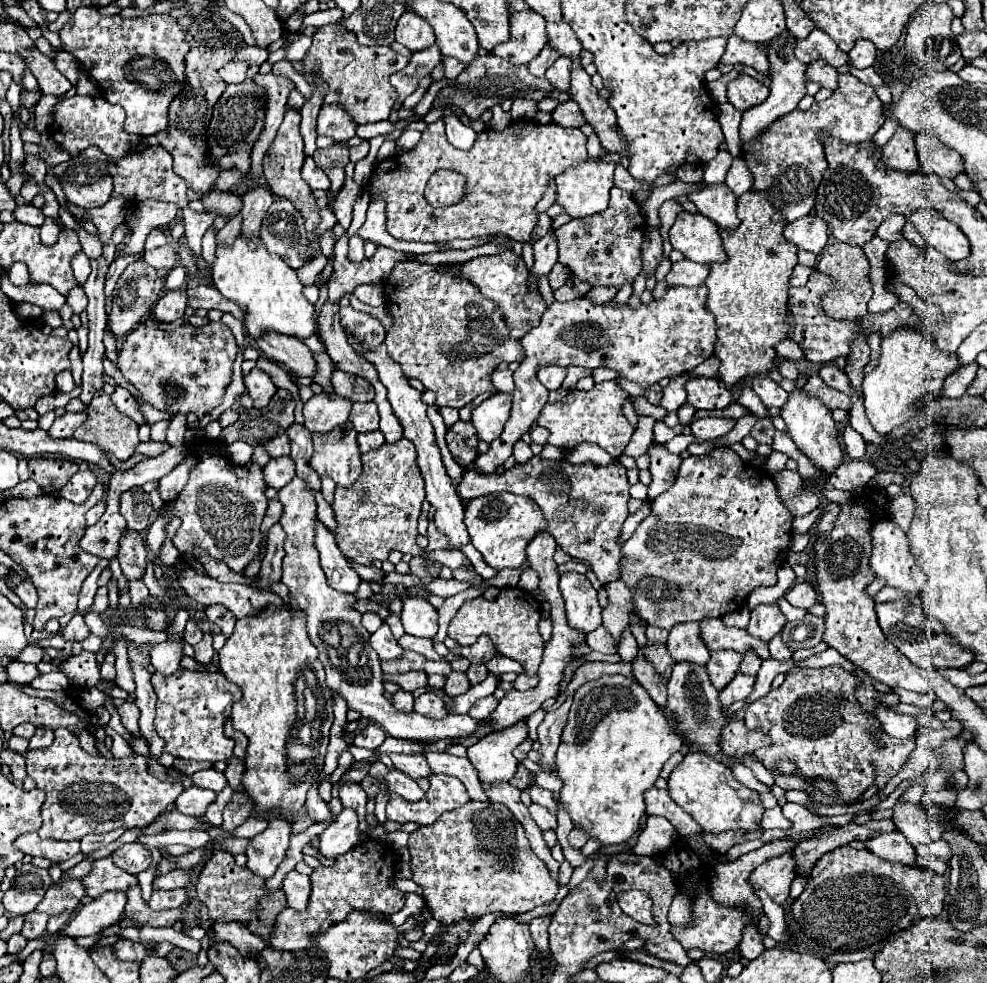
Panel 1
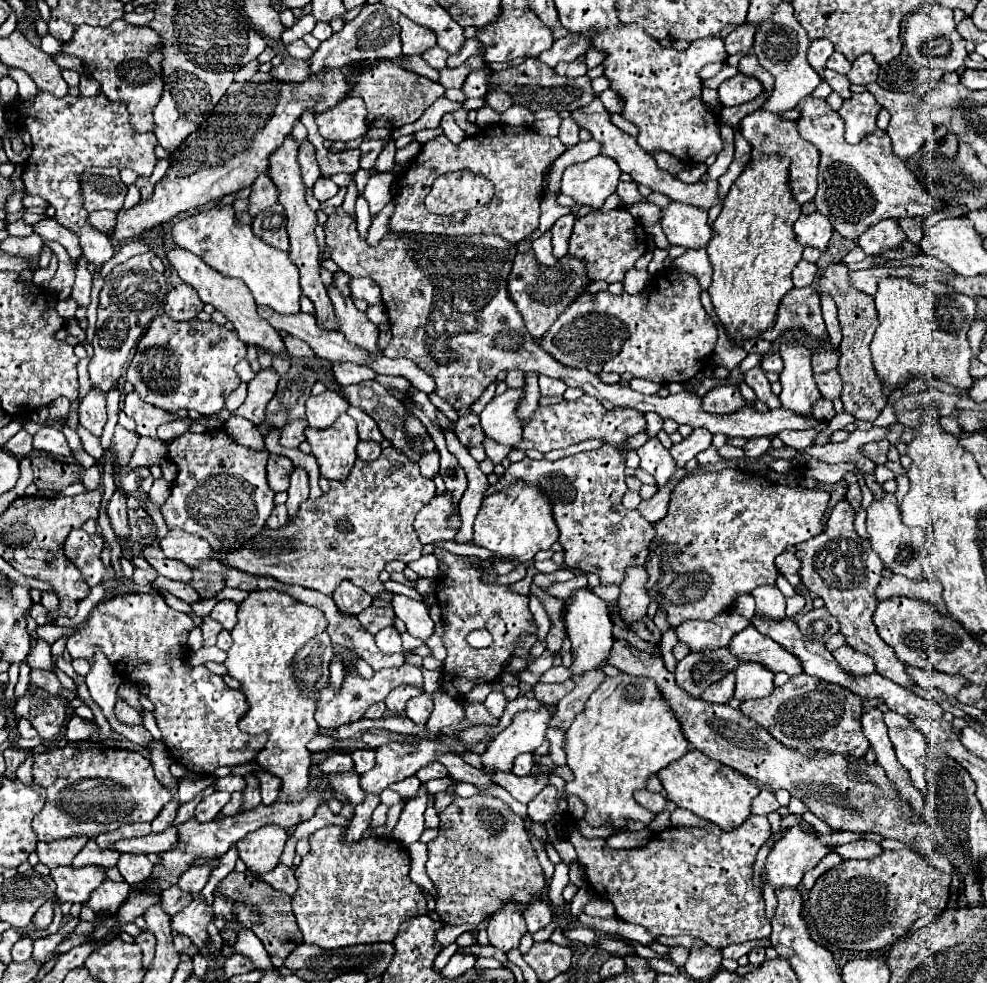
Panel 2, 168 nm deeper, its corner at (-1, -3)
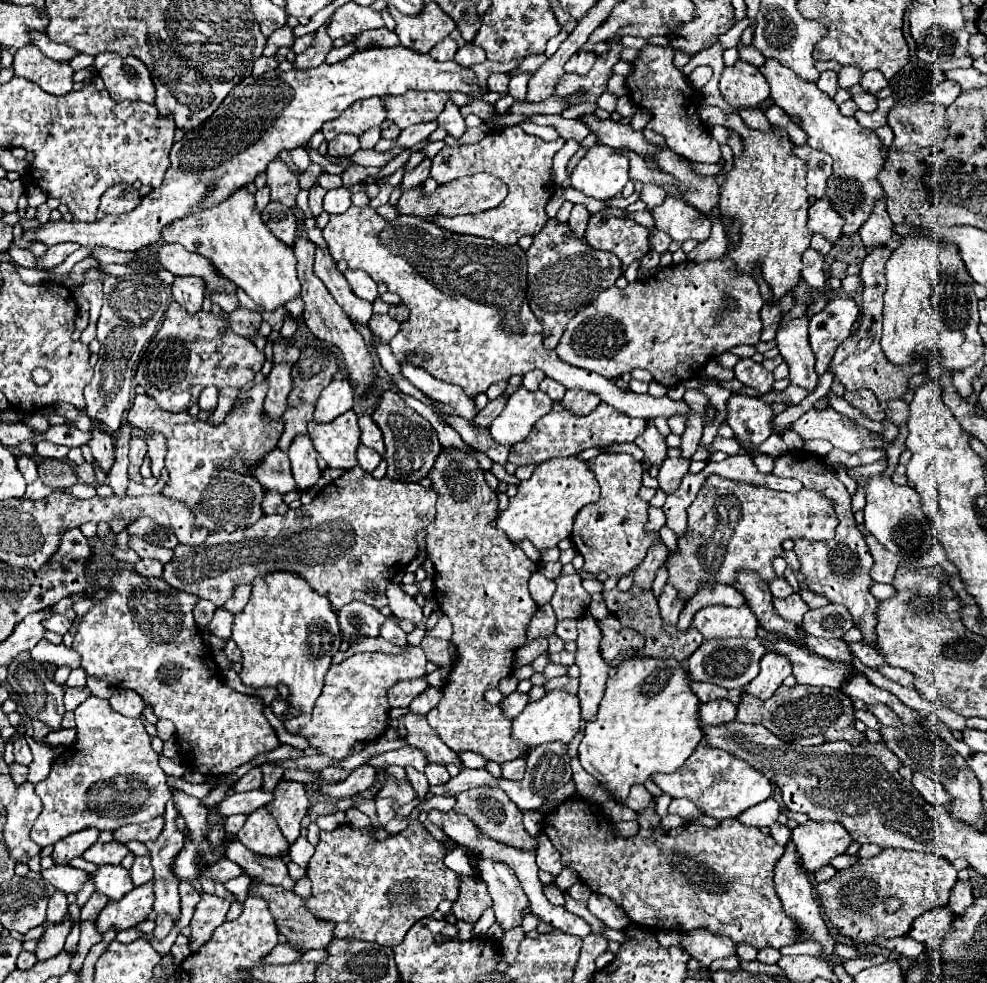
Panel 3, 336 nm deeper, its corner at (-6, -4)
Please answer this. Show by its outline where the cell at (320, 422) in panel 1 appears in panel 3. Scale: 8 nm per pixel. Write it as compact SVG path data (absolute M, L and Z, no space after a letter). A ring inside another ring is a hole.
M346 379L342 381L332 381L320 395L314 411L314 421L318 423L328 423L334 421L338 415L346 413L352 409L354 403L354 393L352 387Z

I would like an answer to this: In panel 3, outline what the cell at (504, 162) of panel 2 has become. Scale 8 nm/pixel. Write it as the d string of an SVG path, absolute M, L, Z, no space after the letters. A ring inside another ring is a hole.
M520 125L514 127L498 127L486 133L486 137L480 143L474 145L454 145L454 147L444 147L434 159L432 159L432 169L436 171L436 183L439 185L454 181L458 177L470 175L470 173L480 173L486 171L490 175L496 175L508 185L508 195L504 203L498 207L476 213L476 215L464 215L464 217L432 217L428 219L430 223L434 221L438 227L444 227L448 231L456 231L462 235L476 235L476 237L488 237L504 245L516 245L522 235L538 235L548 223L546 215L546 203L550 201L554 193L552 185L552 157L556 151L560 151L564 145L564 139L556 141L544 141L536 135L528 135L522 131Z

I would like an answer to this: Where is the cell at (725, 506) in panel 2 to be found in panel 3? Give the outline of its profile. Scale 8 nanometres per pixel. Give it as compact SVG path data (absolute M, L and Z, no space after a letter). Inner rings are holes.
M710 475L688 507L688 527L678 539L678 551L668 553L668 583L676 587L684 605L702 585L734 585L742 569L754 571L764 583L770 583L776 579L772 561L782 555L782 543L786 539L828 541L834 537L836 525L838 519L832 503L816 491L784 493Z

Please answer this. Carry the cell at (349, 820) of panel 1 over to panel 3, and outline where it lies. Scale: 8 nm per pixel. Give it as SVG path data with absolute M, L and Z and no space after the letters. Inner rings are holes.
M376 799L376 815L378 815L378 823L386 825L390 819L394 819L394 811L392 811L392 799Z

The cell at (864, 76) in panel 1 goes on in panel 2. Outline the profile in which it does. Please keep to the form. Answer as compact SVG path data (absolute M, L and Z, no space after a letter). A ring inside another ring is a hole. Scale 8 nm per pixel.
M875 82L867 84L867 90L891 114L887 134L891 138L893 152L903 160L913 156L935 130L931 122L919 122L917 118L917 108L923 98L919 94L895 94Z

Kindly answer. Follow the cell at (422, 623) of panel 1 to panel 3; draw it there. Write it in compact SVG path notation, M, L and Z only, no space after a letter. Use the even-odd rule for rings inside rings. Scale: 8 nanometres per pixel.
M390 583L386 595L388 595L388 607L392 609L392 613L394 613L396 617L408 619L408 621L412 621L414 625L418 625L418 623L424 621L424 613L422 613L422 609L420 609L420 605L414 601L414 597L410 597L408 593L404 593L404 591L400 589L400 585Z

